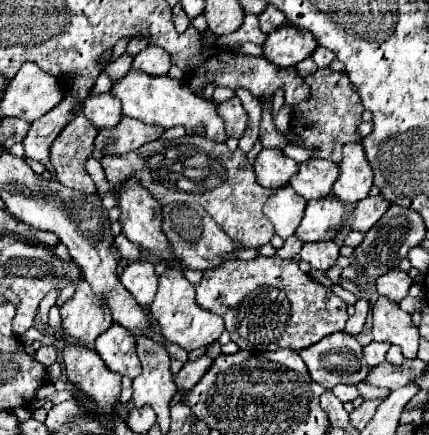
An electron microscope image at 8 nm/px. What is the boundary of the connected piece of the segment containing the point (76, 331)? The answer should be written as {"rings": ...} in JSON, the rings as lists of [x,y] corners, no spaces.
{"rings":[[[84,279],[76,285],[74,297],[60,309],[60,313],[64,333],[88,349],[94,349],[94,339],[112,325],[106,303],[92,293]]]}

